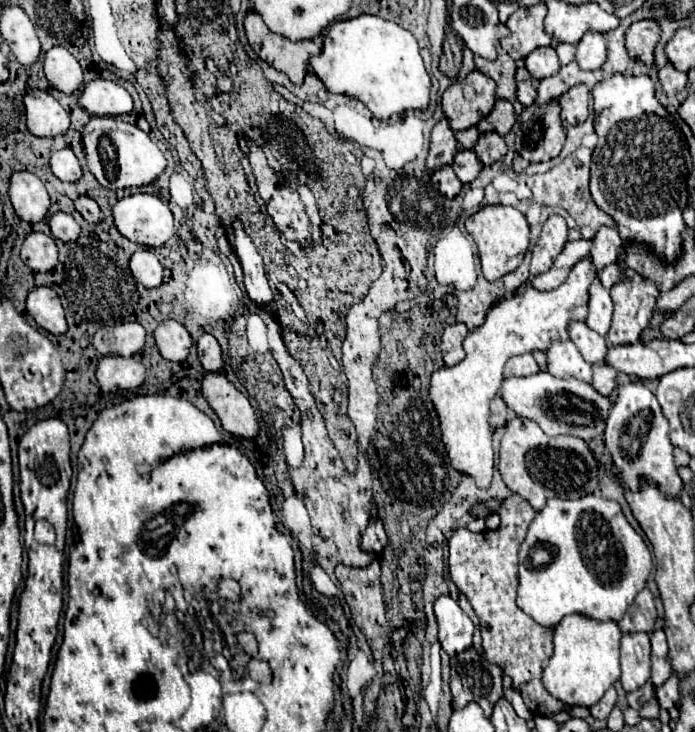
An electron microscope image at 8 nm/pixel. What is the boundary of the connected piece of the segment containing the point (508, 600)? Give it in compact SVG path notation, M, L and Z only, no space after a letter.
M517 494L503 500L499 508L501 524L497 530L471 532L467 528L457 528L449 538L449 572L459 592L463 592L477 618L483 638L483 650L491 664L503 668L503 672L513 680L513 688L521 692L527 708L537 716L553 716L565 708L565 704L553 698L541 680L543 668L553 654L553 630L537 624L527 616L517 604L519 586L519 562L517 552L525 540L527 528L535 518L535 510Z

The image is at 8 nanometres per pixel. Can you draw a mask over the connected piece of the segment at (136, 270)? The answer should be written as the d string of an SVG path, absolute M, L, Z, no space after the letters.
M139 250L131 256L131 272L145 288L157 288L163 282L163 266L151 250Z

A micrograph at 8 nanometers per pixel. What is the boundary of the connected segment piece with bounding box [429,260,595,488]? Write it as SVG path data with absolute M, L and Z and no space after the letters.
M581 260L573 266L567 280L549 292L535 290L527 284L525 292L499 298L487 312L485 322L473 330L463 348L467 356L451 366L441 368L431 376L429 396L439 412L443 428L443 444L449 454L451 466L475 478L479 488L487 488L493 478L493 430L489 426L489 404L501 388L503 368L511 356L527 352L547 352L553 340L565 340L565 328L571 320L583 322L587 318L587 284L595 276L593 264Z

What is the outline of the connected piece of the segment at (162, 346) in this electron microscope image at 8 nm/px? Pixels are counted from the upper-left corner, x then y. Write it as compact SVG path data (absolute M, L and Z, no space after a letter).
M165 320L155 330L155 342L165 360L181 362L189 356L189 348L193 346L189 330L177 320Z

